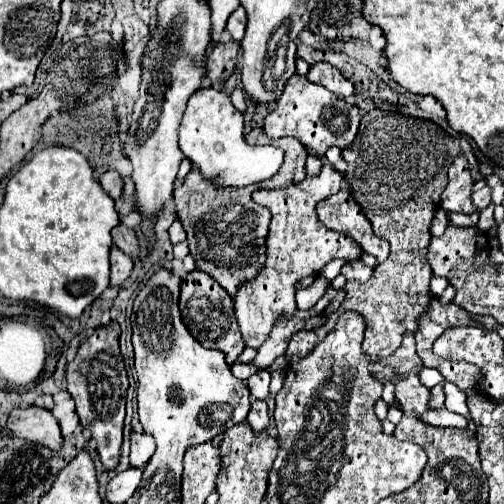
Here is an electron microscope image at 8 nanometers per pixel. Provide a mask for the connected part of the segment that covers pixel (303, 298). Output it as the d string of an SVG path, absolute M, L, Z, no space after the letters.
M317 276L315 279L310 286L296 292L297 306L301 310L307 311L313 308L330 286L330 283L321 276Z

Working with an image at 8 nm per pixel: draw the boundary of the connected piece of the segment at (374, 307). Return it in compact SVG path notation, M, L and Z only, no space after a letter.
M379 108L367 112L361 118L361 126L359 126L355 142L343 150L343 160L347 162L345 182L347 182L351 196L355 198L355 202L361 206L363 214L371 222L375 236L385 238L391 244L391 256L383 264L375 266L375 272L369 282L365 282L365 284L347 282L345 284L345 300L341 302L335 316L329 316L323 326L319 326L315 330L299 330L297 334L293 334L289 348L287 348L289 362L295 362L299 356L305 356L307 352L311 352L311 348L317 344L317 340L319 338L323 340L323 336L335 326L337 316L345 310L355 310L365 316L367 332L365 332L365 340L363 340L363 352L369 356L377 356L377 358L391 356L401 346L403 334L407 330L415 332L419 328L419 318L423 312L429 310L429 304L431 304L429 280L433 274L431 274L431 266L427 264L427 258L425 258L427 246L431 240L429 228L431 228L435 212L441 204L441 194L447 186L447 168L453 164L453 160L457 156L465 156L469 162L473 162L473 166L471 166L473 180L483 178L477 168L475 154L471 150L463 150L461 142L457 138L449 136L439 124L435 124L431 120L403 116L397 112L385 112Z

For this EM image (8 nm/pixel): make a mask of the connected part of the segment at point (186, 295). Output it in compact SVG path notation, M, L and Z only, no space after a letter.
M193 270L191 274L187 274L187 278L183 280L183 288L181 288L181 298L179 298L179 306L181 306L181 316L185 326L189 328L189 332L193 334L193 338L205 346L205 348L213 348L213 350L221 350L227 356L227 364L231 366L237 356L243 352L245 342L241 338L239 332L239 324L235 320L235 312L233 312L233 298L229 296L229 292L225 288L221 288L211 276L207 276L201 270Z

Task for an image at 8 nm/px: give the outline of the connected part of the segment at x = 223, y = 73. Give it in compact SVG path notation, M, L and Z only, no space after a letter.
M233 40L225 44L215 44L215 48L209 52L205 62L207 78L211 82L227 80L235 70L235 56L237 56L237 44Z

